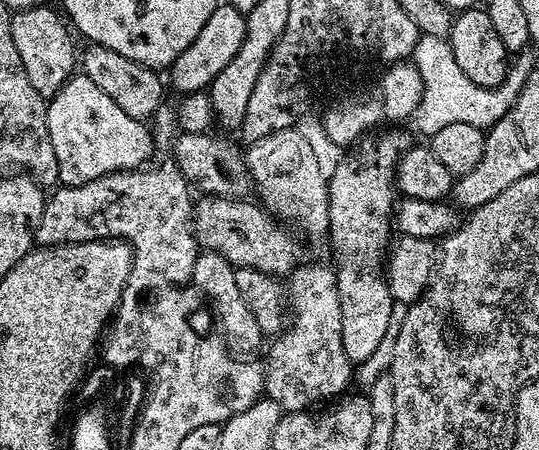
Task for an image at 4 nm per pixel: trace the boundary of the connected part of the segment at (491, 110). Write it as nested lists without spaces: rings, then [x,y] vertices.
[[[436,36],[421,37],[413,52],[412,62],[422,73],[424,83],[424,101],[416,115],[416,122],[430,130],[429,132],[443,130],[452,124],[490,128],[501,121],[512,105],[509,97],[501,98],[495,89],[476,84],[468,80],[468,76],[464,76],[460,64],[456,64],[456,56],[447,39]]]

